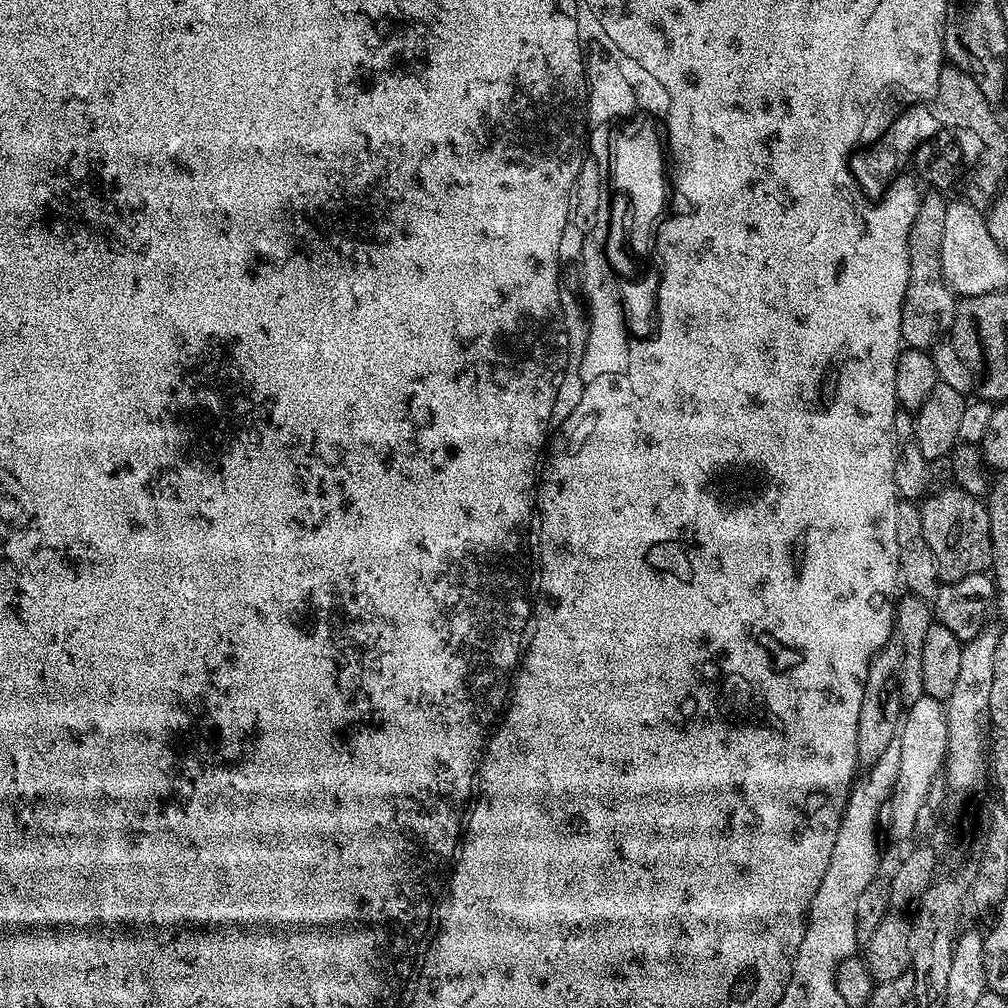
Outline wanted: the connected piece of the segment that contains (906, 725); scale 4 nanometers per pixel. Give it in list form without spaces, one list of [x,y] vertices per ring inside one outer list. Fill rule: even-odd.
[[[923,696],[918,698],[918,702],[907,705],[898,733],[898,751],[900,769],[888,800],[888,830],[904,840],[916,832],[916,823],[925,811],[924,803],[932,792],[932,783],[936,775],[939,777],[944,771],[944,759],[948,753],[948,710],[945,701]]]

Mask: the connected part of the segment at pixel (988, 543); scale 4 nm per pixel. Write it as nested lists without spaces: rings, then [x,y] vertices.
[[[955,486],[941,488],[944,488],[941,492],[933,491],[920,504],[922,534],[926,542],[930,542],[930,550],[934,550],[941,581],[951,582],[970,574],[987,573],[992,566],[992,539],[985,501]]]

